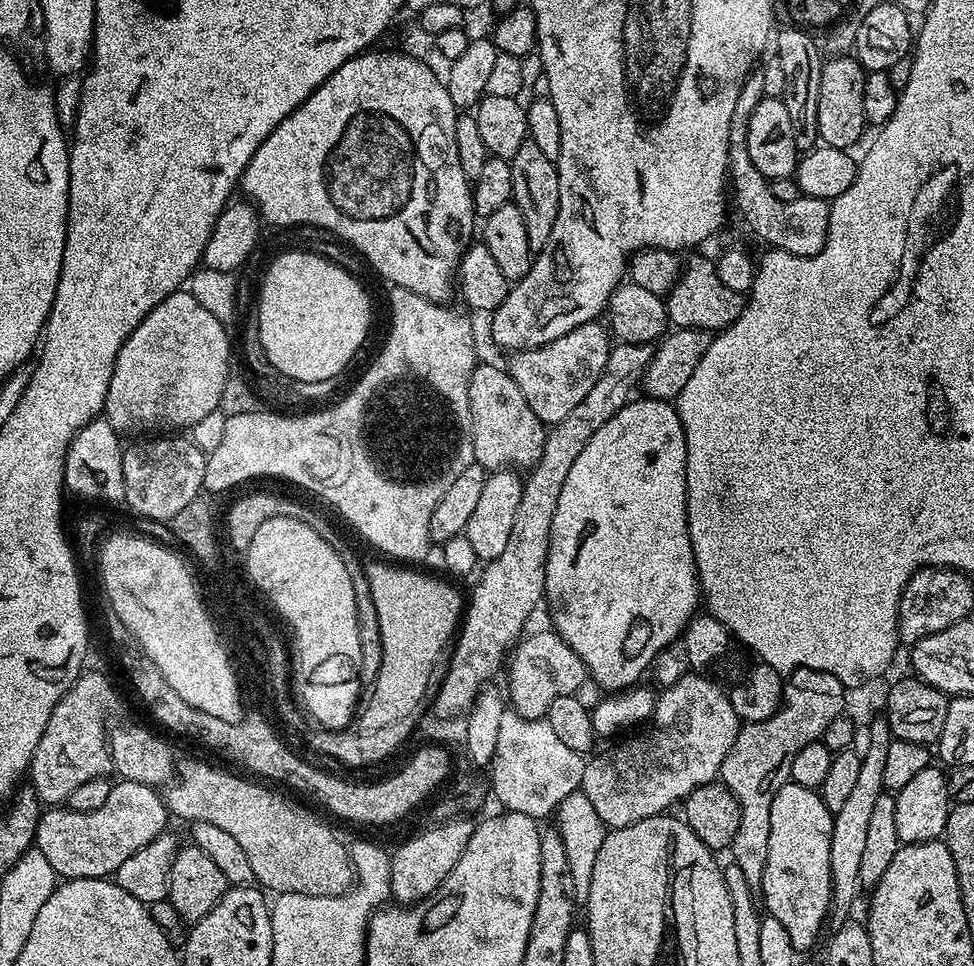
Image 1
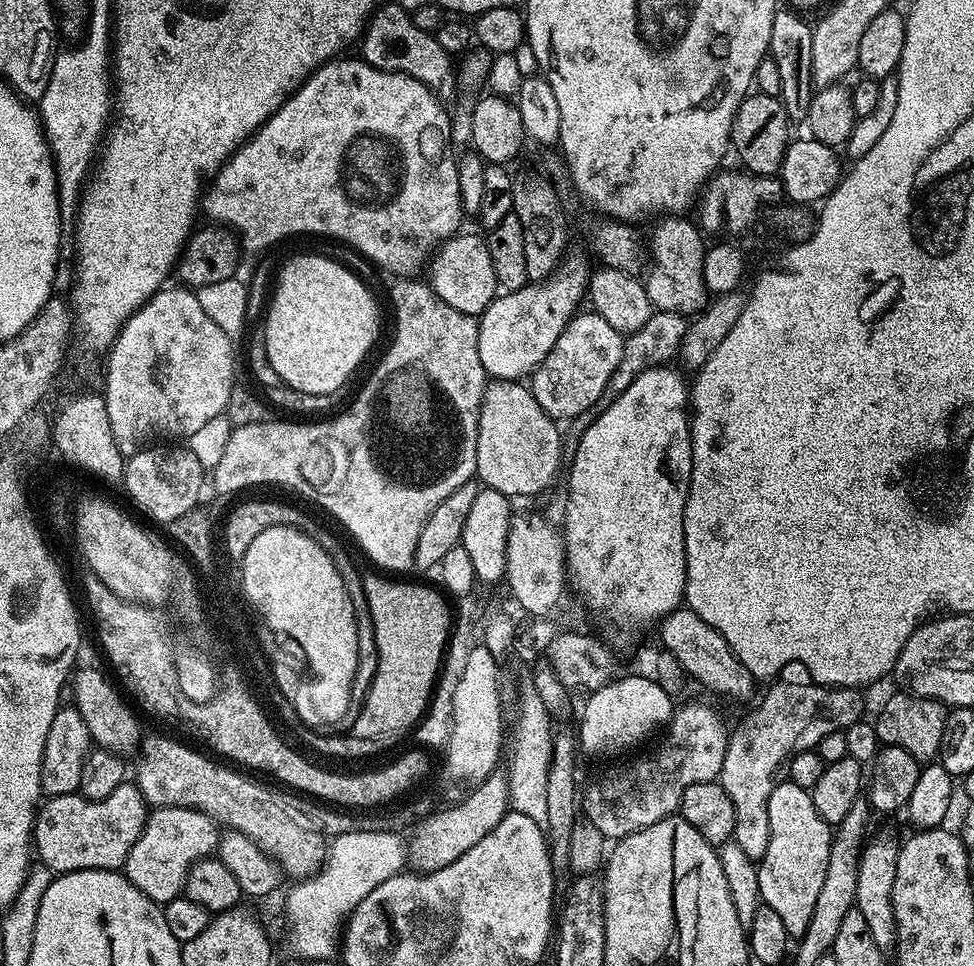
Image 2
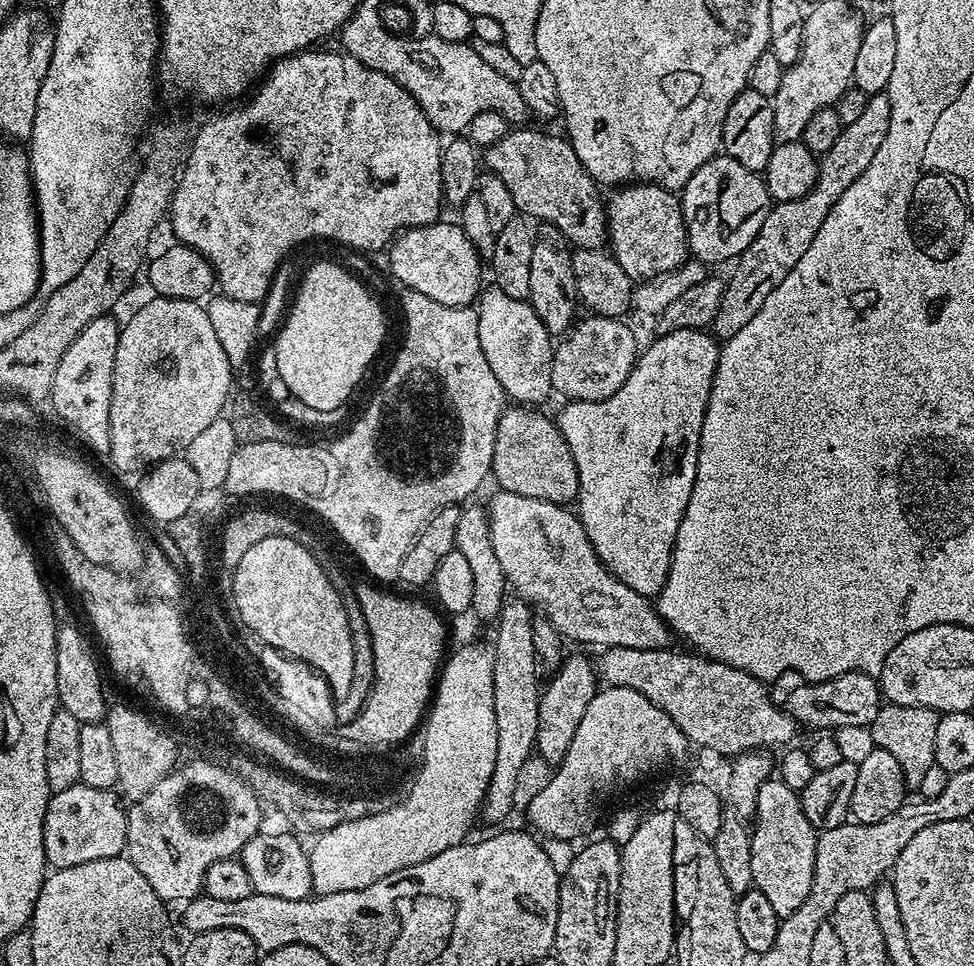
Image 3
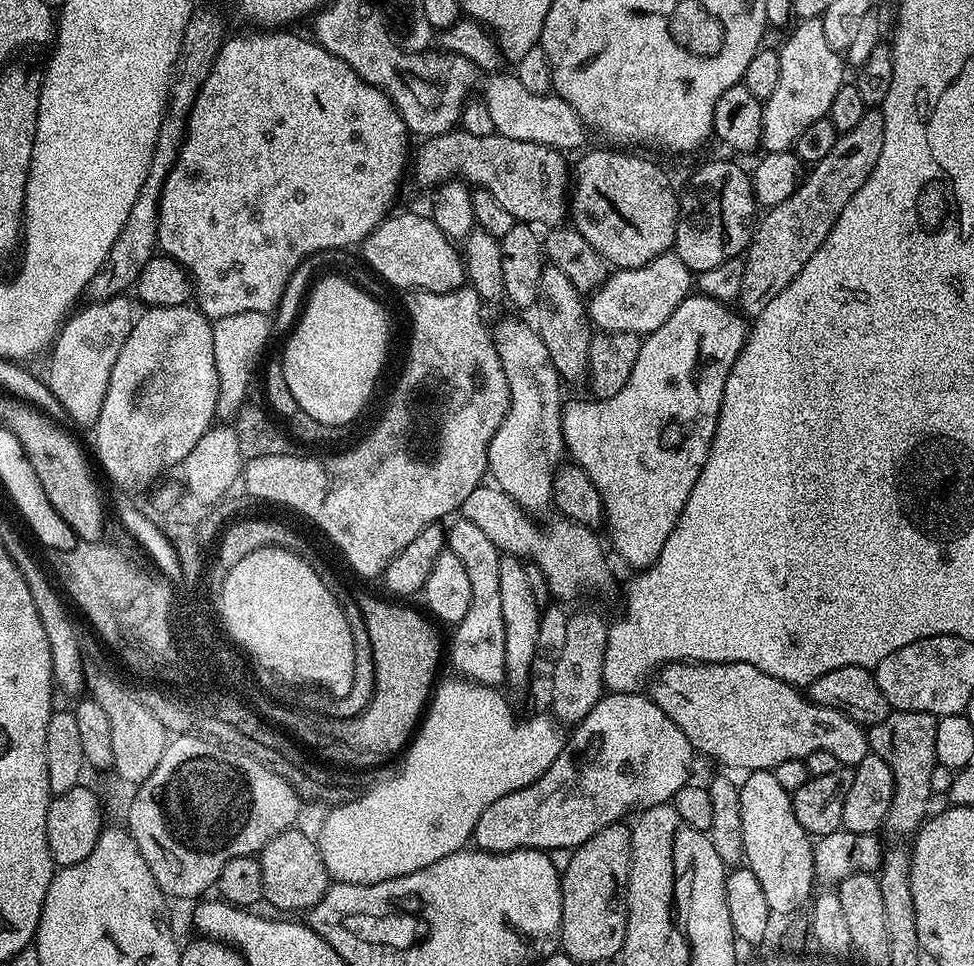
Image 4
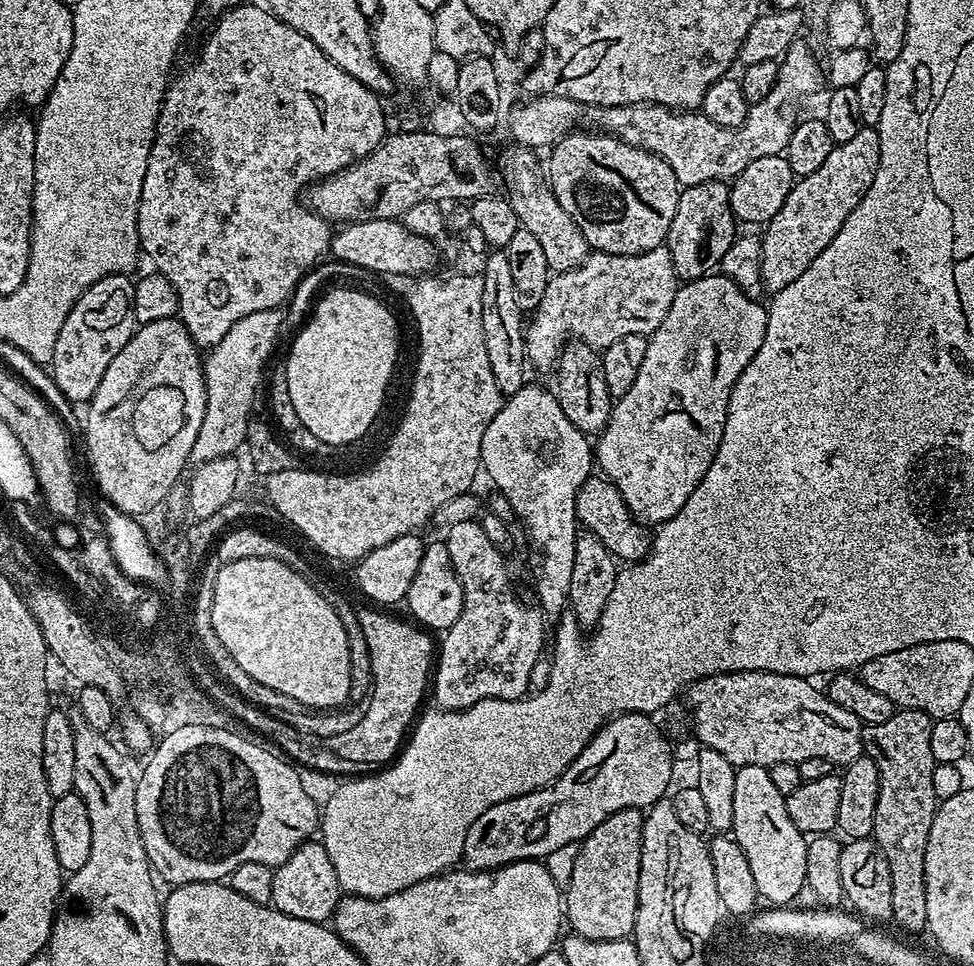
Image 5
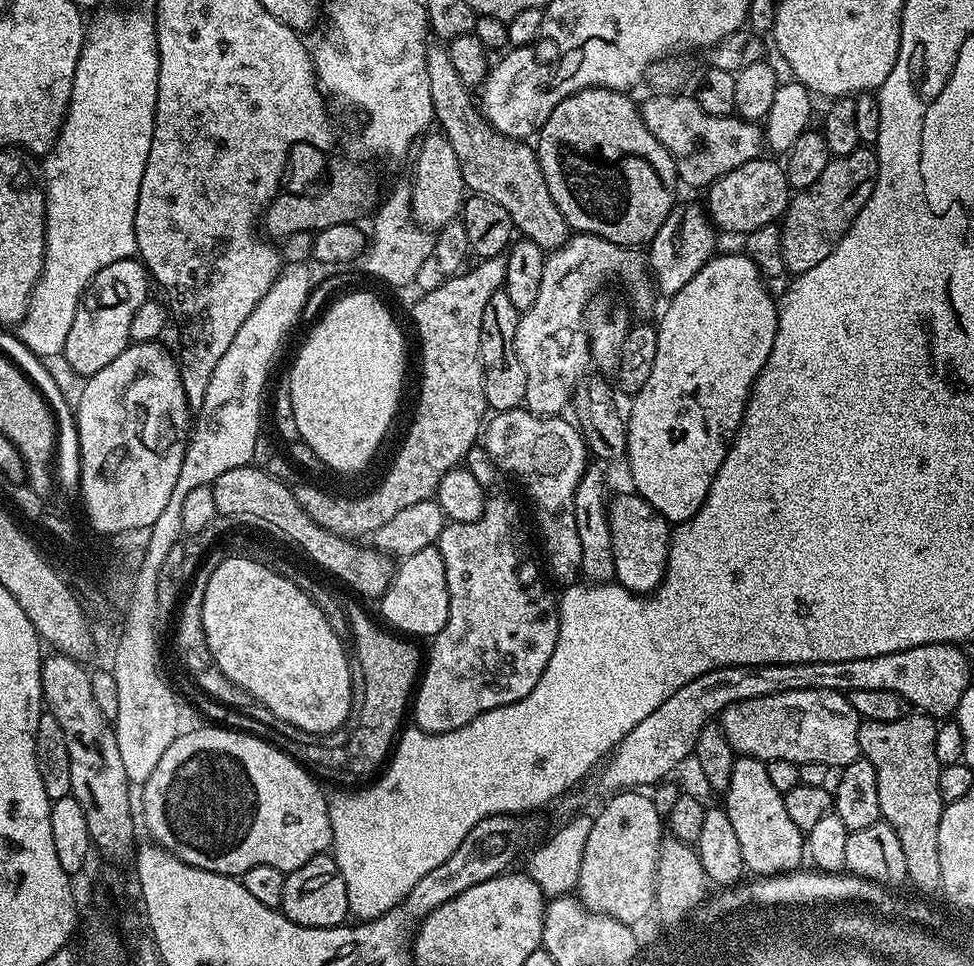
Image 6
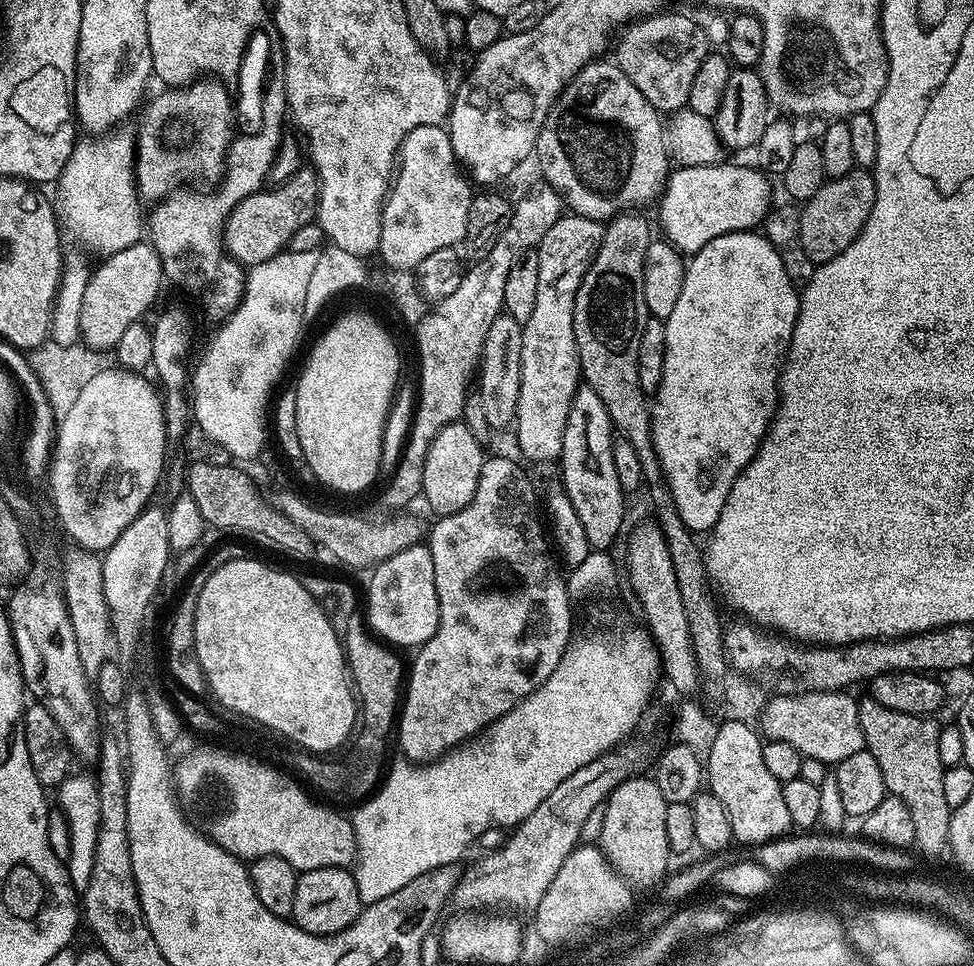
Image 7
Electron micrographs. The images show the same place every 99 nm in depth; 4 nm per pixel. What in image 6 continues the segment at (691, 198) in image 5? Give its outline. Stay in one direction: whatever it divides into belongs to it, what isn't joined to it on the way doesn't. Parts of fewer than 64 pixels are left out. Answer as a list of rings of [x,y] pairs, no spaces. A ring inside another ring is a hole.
[[[690,204],[682,210],[674,208],[648,244],[646,262],[655,289],[666,298],[682,290],[715,253],[714,234],[715,229],[701,205]]]

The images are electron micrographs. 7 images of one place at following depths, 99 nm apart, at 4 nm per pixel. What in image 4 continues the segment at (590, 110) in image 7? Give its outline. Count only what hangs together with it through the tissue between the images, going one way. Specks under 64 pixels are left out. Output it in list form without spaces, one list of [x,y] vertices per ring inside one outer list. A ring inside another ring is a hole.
[[[608,148],[585,151],[585,156],[574,164],[574,183],[570,188],[570,220],[582,238],[586,238],[586,242],[598,250],[605,264],[616,270],[641,268],[646,266],[646,262],[658,258],[673,247],[680,210],[678,192],[676,188],[671,188],[671,178],[654,161],[644,156],[631,156],[628,150],[616,151],[620,152],[611,152]]]

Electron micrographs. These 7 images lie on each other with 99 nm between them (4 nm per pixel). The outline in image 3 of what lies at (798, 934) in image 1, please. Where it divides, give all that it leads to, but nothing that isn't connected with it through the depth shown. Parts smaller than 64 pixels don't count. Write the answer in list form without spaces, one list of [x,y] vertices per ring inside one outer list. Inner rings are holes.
[[[778,778],[767,780],[758,790],[755,824],[751,829],[753,885],[766,894],[774,914],[781,918],[794,914],[810,894],[818,830],[802,814],[799,795]]]

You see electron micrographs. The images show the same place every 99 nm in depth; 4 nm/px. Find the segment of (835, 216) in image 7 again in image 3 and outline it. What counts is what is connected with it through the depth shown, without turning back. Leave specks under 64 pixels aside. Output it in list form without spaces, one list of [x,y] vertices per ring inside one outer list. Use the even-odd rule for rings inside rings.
[[[887,91],[873,92],[866,102],[866,111],[856,121],[843,125],[838,134],[838,142],[830,146],[819,157],[820,177],[816,180],[815,188],[802,198],[781,200],[773,203],[766,214],[766,220],[757,237],[750,242],[740,256],[734,260],[736,269],[732,277],[727,277],[722,294],[722,302],[718,306],[718,314],[714,314],[710,331],[717,341],[723,342],[734,338],[758,310],[762,310],[762,302],[770,298],[770,290],[790,274],[794,266],[798,266],[798,258],[806,254],[810,242],[814,242],[814,234],[818,234],[818,226],[826,222],[826,214],[842,194],[865,170],[878,154],[878,146],[882,146],[886,138],[886,130],[890,130],[890,98]]]

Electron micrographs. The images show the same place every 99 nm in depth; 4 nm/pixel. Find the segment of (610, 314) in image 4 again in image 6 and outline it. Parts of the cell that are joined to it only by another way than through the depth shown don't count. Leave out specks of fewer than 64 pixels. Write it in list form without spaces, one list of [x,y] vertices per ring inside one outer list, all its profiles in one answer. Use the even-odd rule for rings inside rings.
[[[572,234],[563,246],[547,253],[542,270],[542,290],[538,290],[534,306],[521,315],[518,334],[514,334],[518,362],[522,362],[522,370],[526,370],[523,407],[535,416],[559,416],[571,405],[577,384],[590,368],[584,312],[589,300],[603,285],[600,283],[611,276],[629,280],[640,300],[648,300],[654,295],[643,251],[615,244],[601,236]]]

